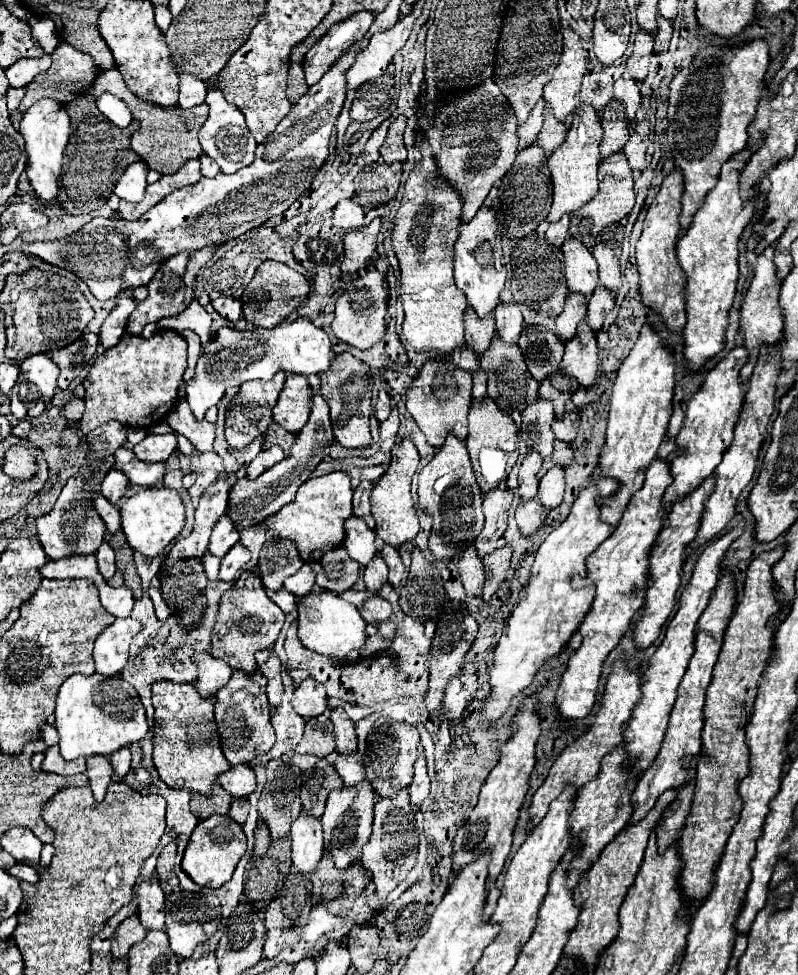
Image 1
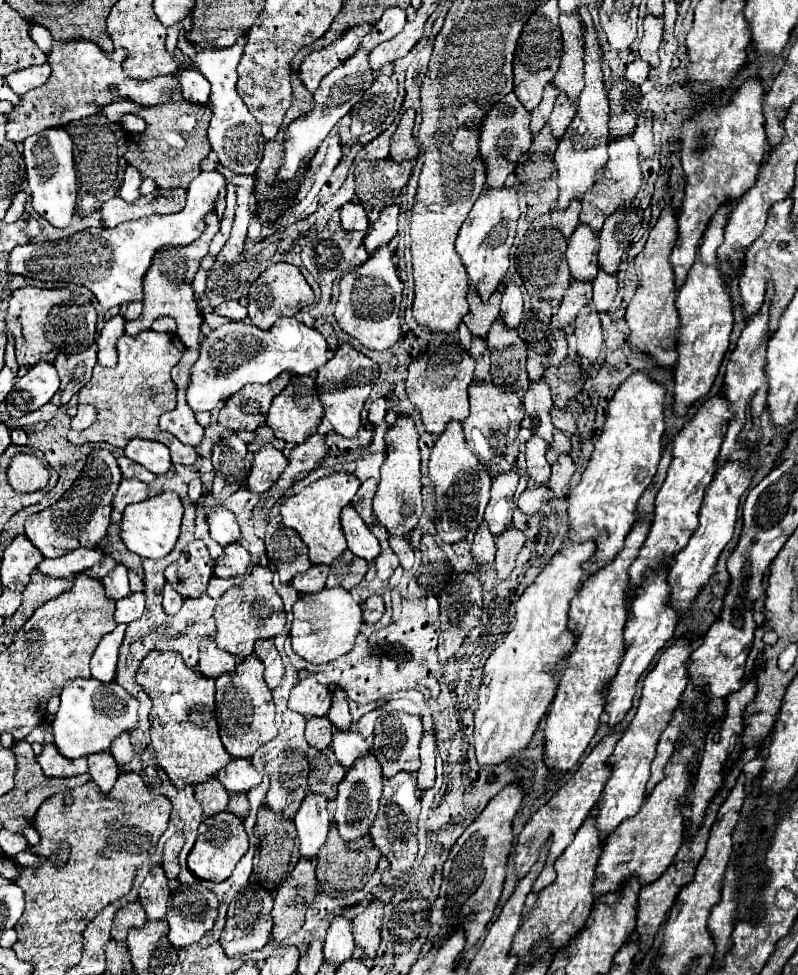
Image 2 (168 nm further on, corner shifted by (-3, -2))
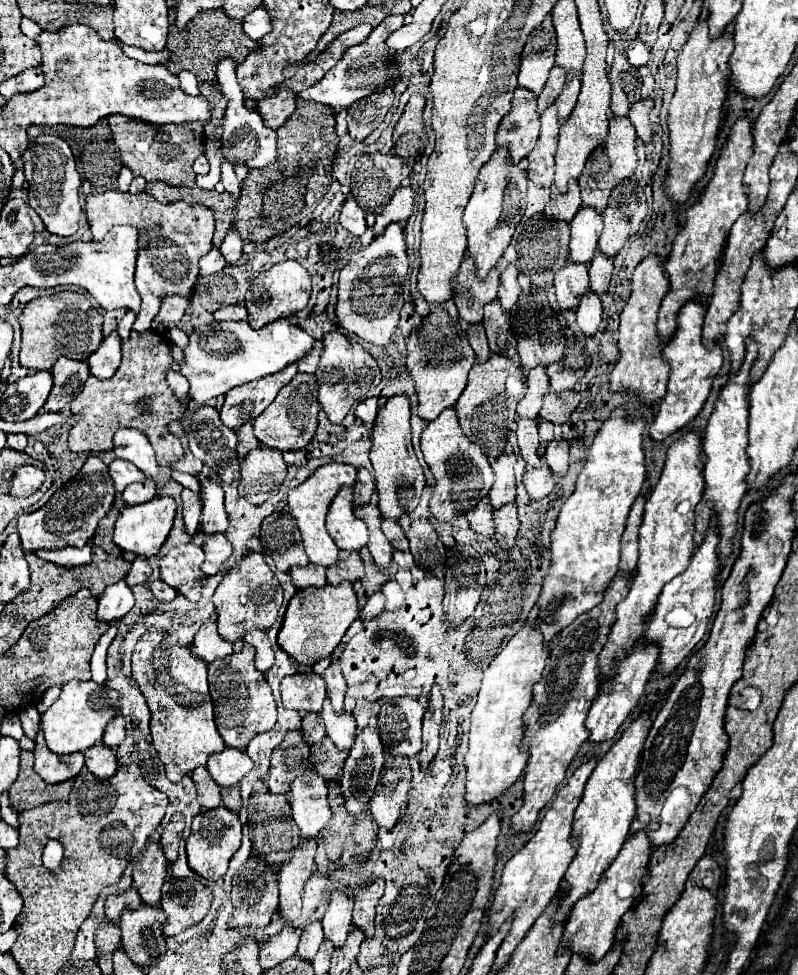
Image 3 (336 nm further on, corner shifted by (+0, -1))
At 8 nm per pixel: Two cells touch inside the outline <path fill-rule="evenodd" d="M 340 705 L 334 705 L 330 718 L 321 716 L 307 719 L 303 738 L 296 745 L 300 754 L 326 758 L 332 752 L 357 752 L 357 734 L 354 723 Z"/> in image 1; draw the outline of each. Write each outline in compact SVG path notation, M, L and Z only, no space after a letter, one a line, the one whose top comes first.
M334 705L330 720L335 736L335 751L337 753L357 752L357 734L354 723L340 705Z
M321 716L307 719L303 738L296 745L300 754L310 754L317 758L326 758L335 752L335 736L330 718Z

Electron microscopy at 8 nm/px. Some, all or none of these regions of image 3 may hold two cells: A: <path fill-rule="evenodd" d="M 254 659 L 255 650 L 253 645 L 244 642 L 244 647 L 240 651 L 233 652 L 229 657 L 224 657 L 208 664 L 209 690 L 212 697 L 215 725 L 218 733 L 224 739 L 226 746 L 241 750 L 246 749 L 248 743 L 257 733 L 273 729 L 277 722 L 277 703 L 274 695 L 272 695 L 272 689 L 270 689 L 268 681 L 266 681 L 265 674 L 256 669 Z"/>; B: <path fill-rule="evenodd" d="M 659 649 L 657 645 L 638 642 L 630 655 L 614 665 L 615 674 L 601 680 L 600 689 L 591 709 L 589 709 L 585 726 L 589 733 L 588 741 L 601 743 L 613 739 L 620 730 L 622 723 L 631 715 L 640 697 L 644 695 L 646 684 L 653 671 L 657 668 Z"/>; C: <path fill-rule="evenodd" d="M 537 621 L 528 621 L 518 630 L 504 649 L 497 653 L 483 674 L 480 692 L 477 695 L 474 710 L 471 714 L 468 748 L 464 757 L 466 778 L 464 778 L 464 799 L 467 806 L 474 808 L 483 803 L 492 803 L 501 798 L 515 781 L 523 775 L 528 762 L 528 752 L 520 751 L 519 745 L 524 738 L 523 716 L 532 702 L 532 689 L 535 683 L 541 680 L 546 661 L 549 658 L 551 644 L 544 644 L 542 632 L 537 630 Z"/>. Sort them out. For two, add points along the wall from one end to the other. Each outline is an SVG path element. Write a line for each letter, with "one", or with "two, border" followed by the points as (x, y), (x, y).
A: one
B: one
C: one

